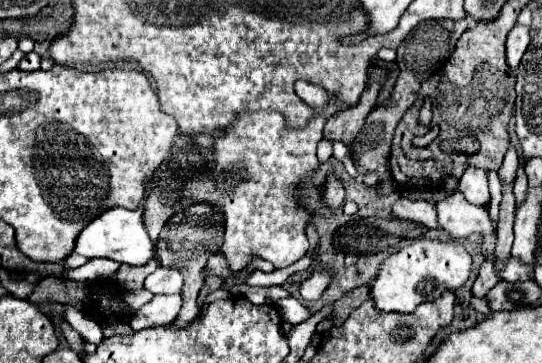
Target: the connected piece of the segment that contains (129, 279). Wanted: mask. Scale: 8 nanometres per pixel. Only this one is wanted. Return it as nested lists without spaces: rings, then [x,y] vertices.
[[[152,258],[152,262],[144,264],[144,266],[124,266],[120,264],[120,270],[116,272],[118,282],[126,288],[126,290],[140,290],[144,288],[144,280],[148,274],[152,274],[158,268],[158,260]]]

